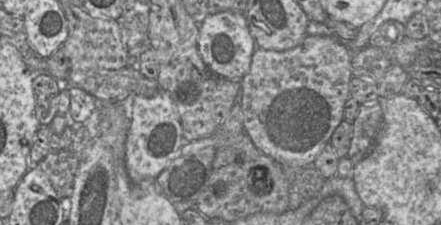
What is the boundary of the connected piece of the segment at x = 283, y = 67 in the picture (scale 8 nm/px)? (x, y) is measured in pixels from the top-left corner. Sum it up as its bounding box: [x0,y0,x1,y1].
[240,35,353,165]

